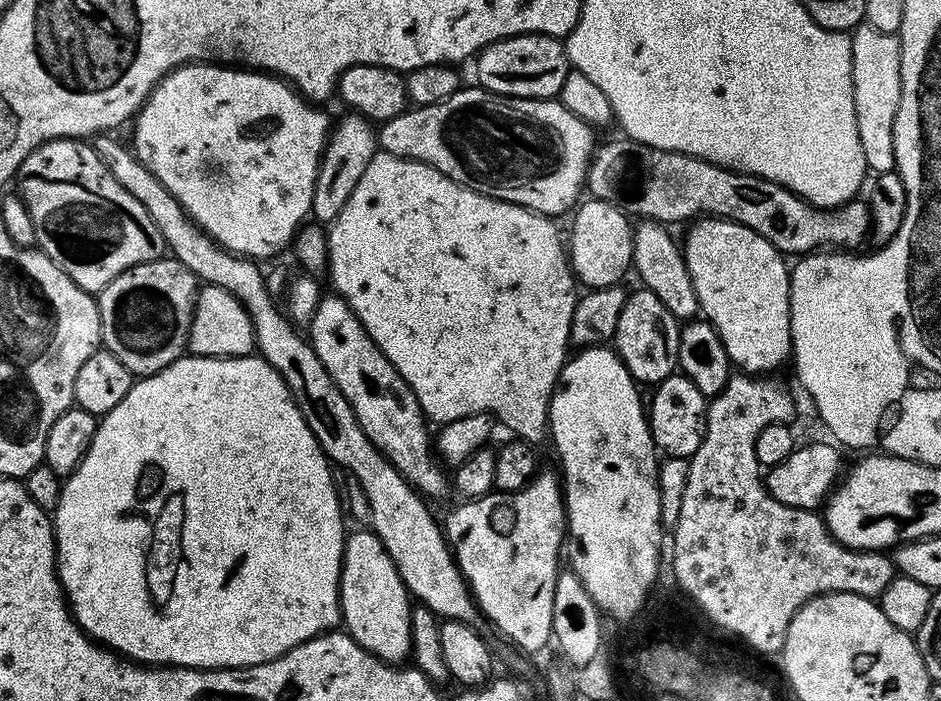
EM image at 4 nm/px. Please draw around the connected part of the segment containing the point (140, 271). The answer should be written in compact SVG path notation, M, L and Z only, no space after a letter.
M161 258L159 260L151 260L150 262L142 262L122 274L118 274L118 278L114 278L114 282L106 285L96 296L96 305L100 315L100 343L103 351L114 354L114 358L118 358L118 362L122 362L122 366L126 366L126 370L130 370L133 377L143 378L158 374L166 366L170 366L175 360L179 360L181 356L185 355L188 347L188 335L190 334L190 322L192 321L194 306L196 305L197 291L198 281L195 274L190 270L186 270L186 266L182 266L182 262L178 262L174 258Z

